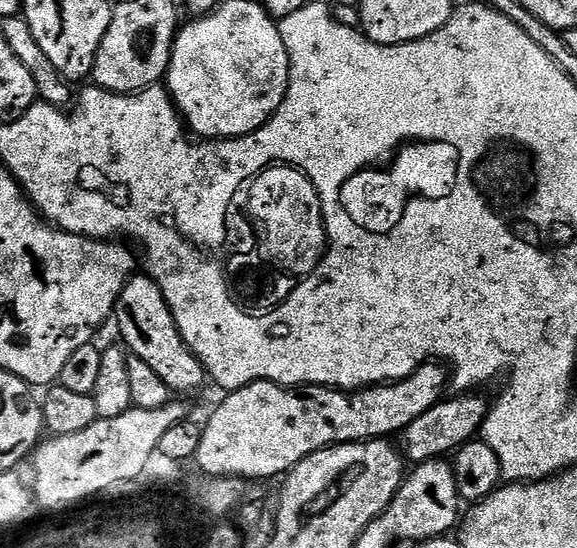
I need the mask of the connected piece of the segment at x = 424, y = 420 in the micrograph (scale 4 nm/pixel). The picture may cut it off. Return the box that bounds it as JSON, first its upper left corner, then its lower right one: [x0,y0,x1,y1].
[401,391,489,463]

